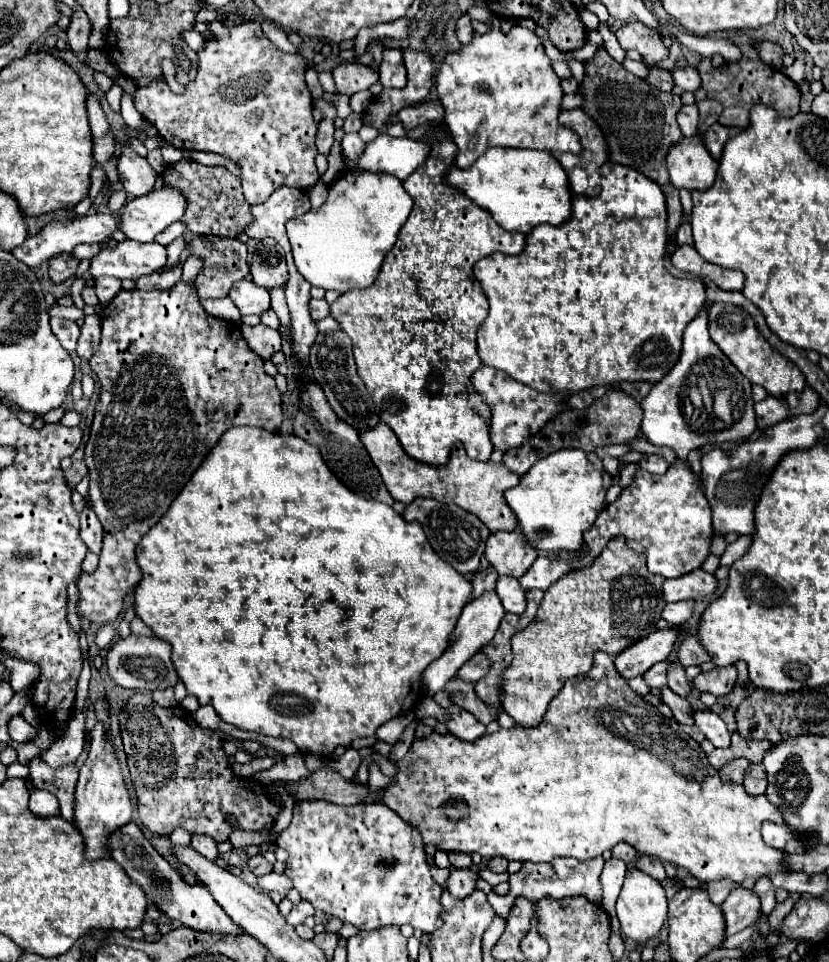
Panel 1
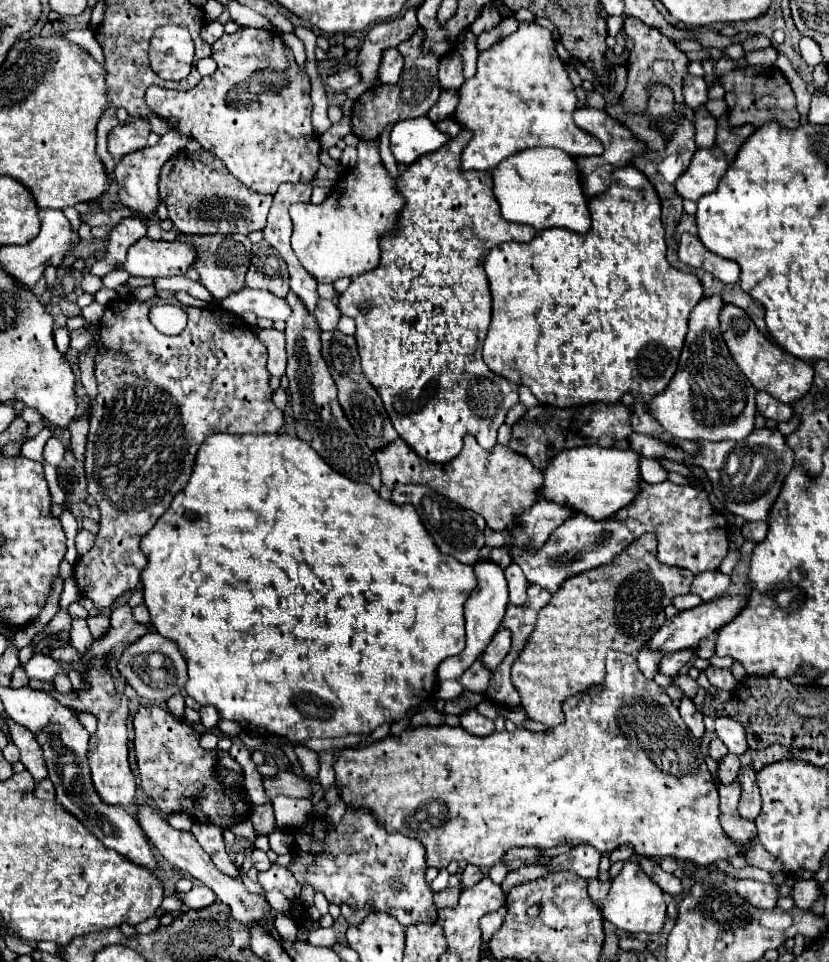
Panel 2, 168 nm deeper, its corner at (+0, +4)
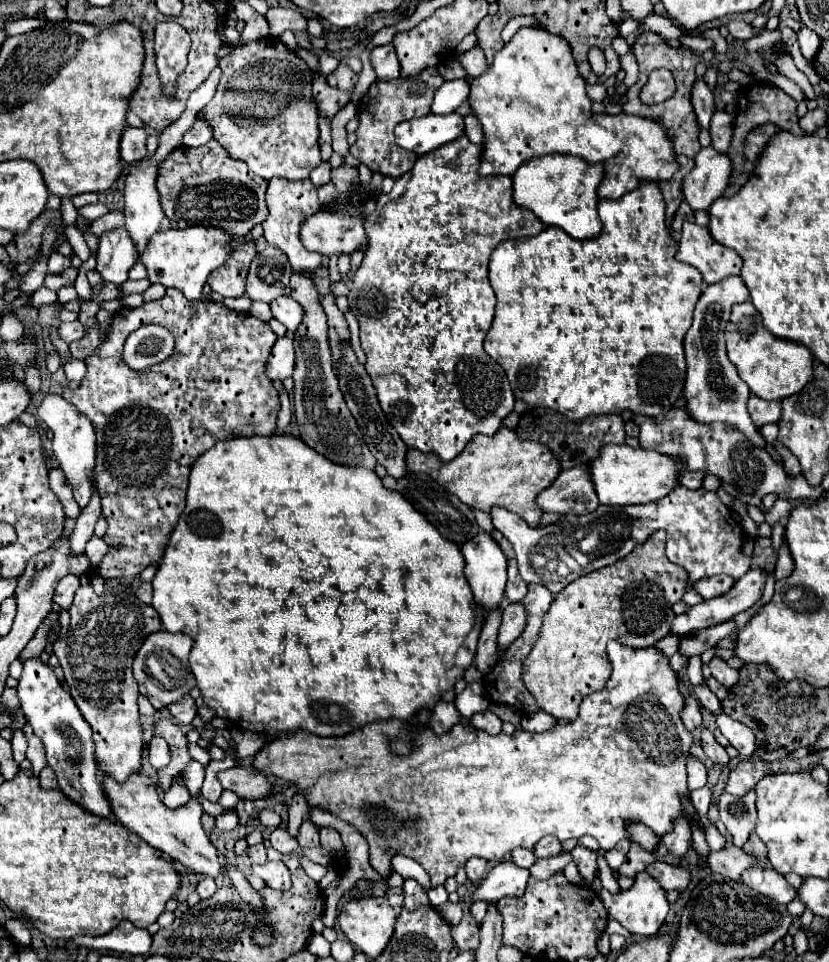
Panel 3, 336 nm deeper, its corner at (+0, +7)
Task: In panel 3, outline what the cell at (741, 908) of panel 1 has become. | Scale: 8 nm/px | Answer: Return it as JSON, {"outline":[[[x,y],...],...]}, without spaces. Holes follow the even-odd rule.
{"outline":[[[749,868],[743,872],[741,880],[753,888],[755,892],[779,902],[779,904],[789,904],[795,898],[795,890],[787,884],[787,880],[775,872],[773,868]]]}

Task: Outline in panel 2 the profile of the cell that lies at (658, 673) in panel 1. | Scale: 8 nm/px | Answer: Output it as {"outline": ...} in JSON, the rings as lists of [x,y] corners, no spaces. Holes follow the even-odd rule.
{"outline":[[[683,649],[683,651],[677,651],[677,653],[667,653],[661,661],[659,673],[675,677],[679,673],[679,669],[693,659],[693,655],[695,655],[695,649]]]}

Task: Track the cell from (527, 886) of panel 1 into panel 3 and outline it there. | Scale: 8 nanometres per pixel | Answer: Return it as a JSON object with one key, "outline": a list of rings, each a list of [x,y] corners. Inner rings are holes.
{"outline":[[[577,844],[571,850],[571,856],[573,856],[573,862],[577,864],[581,876],[585,878],[585,886],[591,886],[591,882],[595,878],[595,872],[597,872],[597,852]]]}

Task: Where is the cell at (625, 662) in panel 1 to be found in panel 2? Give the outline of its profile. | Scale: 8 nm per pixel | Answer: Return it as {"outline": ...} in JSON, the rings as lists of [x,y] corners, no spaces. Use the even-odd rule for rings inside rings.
{"outline":[[[723,595],[723,597],[717,597],[713,601],[701,603],[701,605],[693,607],[693,609],[681,611],[679,615],[667,619],[667,623],[653,635],[651,643],[647,643],[647,649],[659,649],[663,653],[673,653],[673,651],[697,647],[701,639],[709,637],[711,633],[715,633],[723,625],[727,625],[745,605],[747,605],[747,597],[745,595]]]}

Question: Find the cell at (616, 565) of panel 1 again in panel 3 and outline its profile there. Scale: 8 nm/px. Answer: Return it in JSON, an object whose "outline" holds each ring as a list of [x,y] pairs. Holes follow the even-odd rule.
{"outline":[[[659,530],[653,532],[649,540],[639,544],[639,548],[635,548],[627,558],[619,560],[619,564],[611,564],[611,568],[601,568],[587,576],[581,576],[579,580],[575,580],[575,584],[563,588],[561,594],[555,594],[555,600],[539,630],[539,638],[529,656],[523,660],[523,682],[537,700],[539,708],[561,722],[575,720],[579,702],[587,694],[599,692],[609,680],[611,664],[607,660],[605,644],[609,640],[617,640],[631,648],[651,648],[657,640],[669,634],[671,620],[675,616],[671,606],[683,598],[687,588],[689,576],[685,568],[667,560],[665,532]]]}

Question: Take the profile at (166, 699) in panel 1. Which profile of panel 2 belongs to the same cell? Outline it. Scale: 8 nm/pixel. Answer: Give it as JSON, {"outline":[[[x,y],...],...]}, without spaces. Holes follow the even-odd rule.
{"outline":[[[173,695],[169,701],[167,701],[167,709],[169,713],[175,717],[175,719],[183,719],[183,713],[185,713],[185,701],[181,695]]]}

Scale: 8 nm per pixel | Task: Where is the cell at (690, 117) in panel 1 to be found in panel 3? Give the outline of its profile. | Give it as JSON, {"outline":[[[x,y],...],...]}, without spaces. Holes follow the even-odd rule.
{"outline":[[[715,110],[711,124],[709,124],[709,134],[711,134],[711,146],[717,152],[727,152],[731,134],[733,134],[733,118],[725,110]]]}

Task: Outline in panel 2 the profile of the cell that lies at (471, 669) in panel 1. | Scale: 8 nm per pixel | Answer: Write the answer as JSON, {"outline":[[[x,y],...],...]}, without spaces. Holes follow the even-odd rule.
{"outline":[[[499,629],[499,631],[493,635],[491,643],[487,645],[485,653],[481,655],[481,661],[483,661],[489,669],[495,669],[495,667],[503,661],[503,657],[507,655],[509,649],[511,649],[511,631],[509,631],[509,629]]]}

